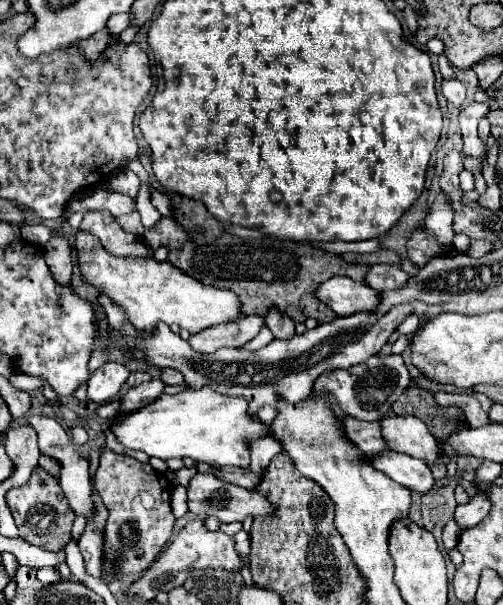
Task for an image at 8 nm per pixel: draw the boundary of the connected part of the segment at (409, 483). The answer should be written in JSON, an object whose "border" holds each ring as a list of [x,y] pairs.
{"border":[[[382,452],[382,456],[368,456],[374,464],[374,468],[378,468],[380,472],[388,474],[394,482],[426,494],[432,490],[434,486],[434,478],[432,478],[432,470],[428,468],[428,464],[424,464],[422,460],[410,458],[406,454],[398,454],[398,452]]]}

